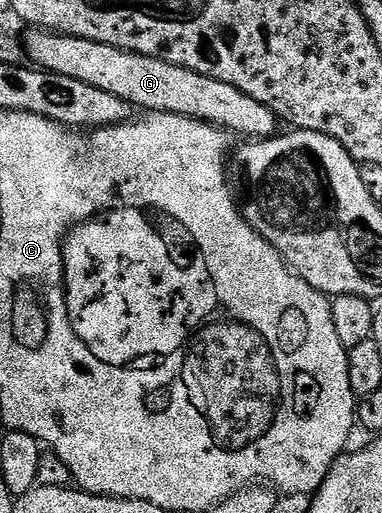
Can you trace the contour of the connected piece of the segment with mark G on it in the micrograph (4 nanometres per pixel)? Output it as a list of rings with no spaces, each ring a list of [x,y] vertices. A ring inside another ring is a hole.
[[[28,30],[22,36],[25,50],[28,52],[29,61],[35,64],[35,67],[42,68],[45,71],[54,74],[62,74],[66,78],[78,78],[78,82],[87,82],[88,85],[94,86],[94,90],[106,90],[106,94],[114,94],[114,98],[122,98],[122,102],[132,105],[133,109],[149,112],[169,112],[170,114],[178,114],[179,116],[188,116],[191,120],[203,120],[205,124],[215,124],[217,128],[227,130],[229,133],[237,132],[240,136],[248,136],[244,138],[271,138],[277,135],[278,121],[274,113],[266,106],[262,106],[262,102],[254,102],[254,98],[250,98],[250,94],[242,94],[242,90],[238,90],[234,86],[230,86],[226,82],[218,82],[218,78],[206,78],[206,74],[198,74],[194,70],[186,70],[182,66],[174,66],[170,62],[162,62],[162,58],[150,58],[146,54],[138,54],[137,52],[127,52],[121,48],[114,46],[106,46],[102,42],[94,42],[78,38],[77,36],[64,36],[60,32],[45,32],[43,30]]]

